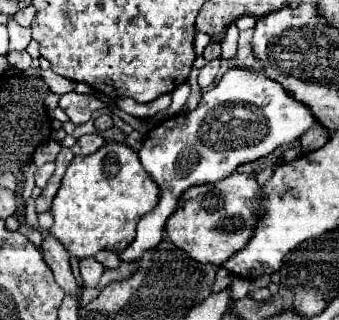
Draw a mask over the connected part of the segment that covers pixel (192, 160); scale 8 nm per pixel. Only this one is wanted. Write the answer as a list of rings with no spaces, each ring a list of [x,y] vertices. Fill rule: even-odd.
[[[233,66],[213,90],[203,94],[193,112],[167,118],[145,136],[139,160],[159,186],[161,202],[139,220],[137,236],[133,244],[121,252],[121,260],[139,260],[145,250],[155,248],[163,240],[163,226],[175,212],[177,198],[189,186],[223,180],[233,174],[239,164],[259,160],[275,148],[299,140],[315,124],[311,110],[281,88],[279,82],[267,78],[261,70]]]

